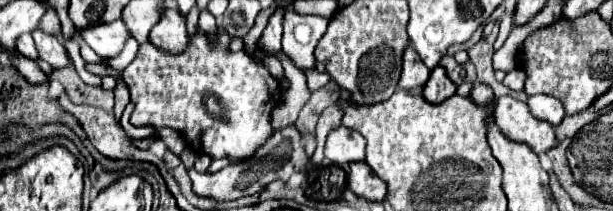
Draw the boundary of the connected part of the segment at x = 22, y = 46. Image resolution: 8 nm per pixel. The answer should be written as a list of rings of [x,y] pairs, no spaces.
[[[19,37],[19,39],[17,39],[17,49],[19,49],[19,53],[25,55],[27,59],[39,61],[39,53],[37,53],[37,47],[35,47],[33,37]]]

